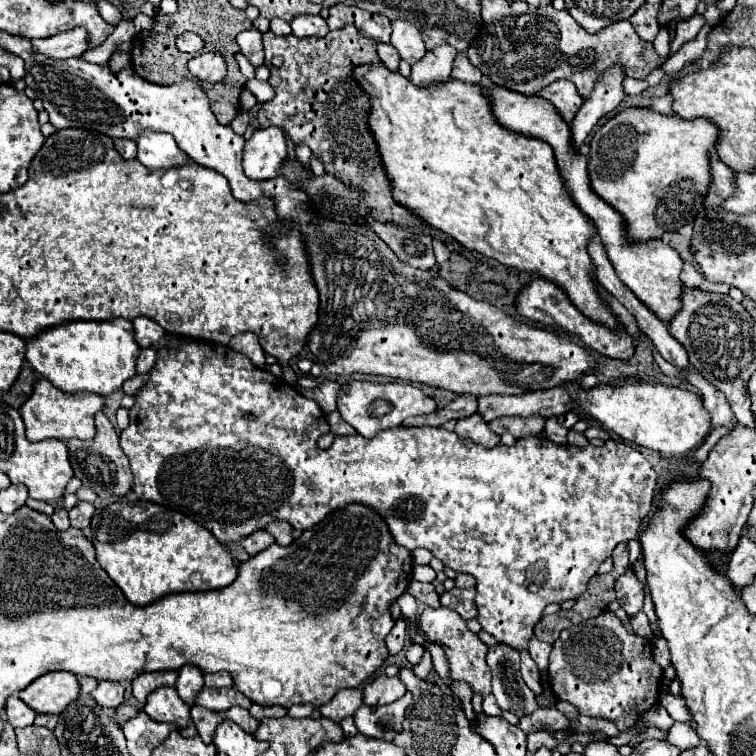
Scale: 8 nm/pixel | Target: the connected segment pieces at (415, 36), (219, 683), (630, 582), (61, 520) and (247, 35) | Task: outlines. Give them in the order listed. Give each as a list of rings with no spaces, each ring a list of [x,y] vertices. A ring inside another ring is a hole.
[[[403,19],[391,21],[391,45],[397,49],[399,57],[405,59],[409,65],[419,61],[425,55],[425,43],[421,41],[419,29]]]
[[[221,671],[221,673],[205,673],[203,679],[205,679],[207,687],[217,687],[219,689],[219,687],[231,687],[233,685],[231,675],[225,673],[225,671]]]
[[[633,571],[623,573],[617,581],[615,581],[615,595],[619,605],[627,611],[629,617],[633,617],[635,613],[641,611],[643,607],[643,585],[639,583],[639,579],[635,577]]]
[[[55,509],[55,513],[51,515],[51,521],[53,521],[53,525],[55,525],[59,531],[69,529],[69,517],[67,517],[67,511],[65,511],[65,509]]]
[[[251,27],[247,31],[241,31],[237,35],[237,43],[241,47],[241,53],[251,61],[253,67],[263,65],[263,43],[261,43],[261,33]]]

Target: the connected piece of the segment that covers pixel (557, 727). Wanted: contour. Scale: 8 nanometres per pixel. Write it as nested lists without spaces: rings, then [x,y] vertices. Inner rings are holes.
[[[553,705],[553,707],[547,707],[547,709],[539,707],[537,713],[533,713],[533,717],[523,717],[517,723],[517,727],[525,733],[535,733],[535,731],[545,731],[545,729],[555,733],[555,731],[565,731],[567,723],[569,723],[567,717],[563,713],[559,713]]]

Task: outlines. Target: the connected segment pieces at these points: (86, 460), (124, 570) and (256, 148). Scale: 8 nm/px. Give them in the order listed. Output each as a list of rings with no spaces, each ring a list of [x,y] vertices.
[[[95,413],[95,427],[97,427],[97,433],[93,439],[89,439],[89,441],[69,439],[67,441],[69,461],[73,465],[75,477],[81,479],[83,485],[89,485],[99,497],[113,497],[113,495],[123,497],[131,491],[133,475],[129,469],[129,461],[125,457],[123,449],[119,447],[119,435],[105,413]]]
[[[119,501],[97,511],[91,519],[91,543],[95,545],[99,565],[117,583],[123,595],[133,605],[141,605],[141,607],[169,593],[221,589],[233,583],[237,577],[237,565],[233,561],[231,551],[223,543],[219,543],[205,527],[201,527],[199,523],[191,521],[189,517],[177,511],[165,509],[163,505],[149,503],[149,501],[135,501],[135,503]]]
[[[277,127],[257,129],[243,149],[243,171],[251,179],[273,179],[287,159],[285,135]]]

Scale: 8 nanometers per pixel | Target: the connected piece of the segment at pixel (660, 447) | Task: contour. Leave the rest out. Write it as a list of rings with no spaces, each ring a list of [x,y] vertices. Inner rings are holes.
[[[627,381],[617,387],[597,385],[587,391],[579,389],[579,401],[583,411],[599,421],[607,431],[665,457],[689,453],[711,433],[711,415],[703,407],[701,397],[681,387],[667,387],[661,383],[651,385],[641,381]]]

